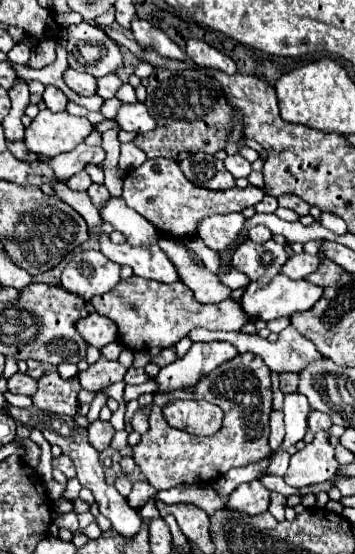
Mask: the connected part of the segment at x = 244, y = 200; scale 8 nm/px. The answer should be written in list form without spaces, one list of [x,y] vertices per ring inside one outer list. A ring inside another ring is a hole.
[[[160,157],[160,159],[148,159],[138,169],[126,173],[122,197],[128,203],[128,207],[144,215],[160,233],[182,239],[194,235],[198,231],[200,221],[210,217],[212,213],[226,215],[226,213],[242,211],[244,207],[254,207],[264,197],[264,191],[252,185],[248,185],[246,189],[232,187],[226,191],[208,191],[192,185],[180,171],[176,161]]]

